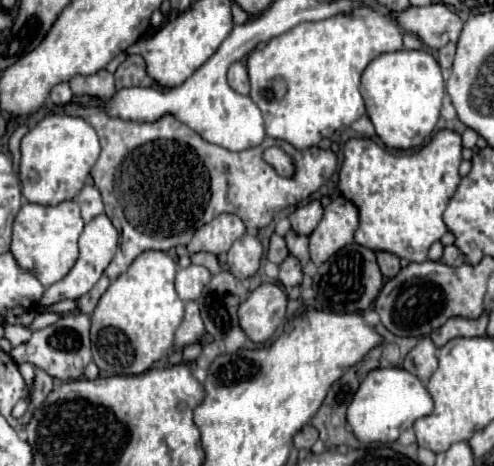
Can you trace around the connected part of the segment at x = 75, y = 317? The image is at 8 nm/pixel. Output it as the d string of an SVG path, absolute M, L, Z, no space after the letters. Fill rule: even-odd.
M80 312L64 314L56 324L46 326L42 330L36 330L32 334L30 342L12 348L10 356L14 358L16 364L30 362L36 368L44 370L46 374L50 374L52 378L58 378L58 380L76 380L76 378L84 376L82 370L92 360L88 332L90 332L90 316L80 314Z

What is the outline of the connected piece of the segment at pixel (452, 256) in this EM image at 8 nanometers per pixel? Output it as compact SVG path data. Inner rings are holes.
M452 244L452 246L446 246L444 248L444 254L442 254L442 262L446 262L446 264L450 264L450 266L460 266L460 264L464 264L464 260L466 260L466 256Z

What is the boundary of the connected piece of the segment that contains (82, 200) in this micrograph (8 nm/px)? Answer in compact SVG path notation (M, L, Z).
M86 184L80 194L76 196L76 202L82 210L82 218L84 222L90 222L92 218L96 218L98 214L104 212L104 204L102 204L102 196L100 196L100 190L92 184Z

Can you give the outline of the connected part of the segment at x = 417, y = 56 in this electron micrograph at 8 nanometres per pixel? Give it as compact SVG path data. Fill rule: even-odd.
M398 50L380 54L366 66L360 92L380 140L388 148L414 148L430 136L440 118L444 78L436 58L428 50Z

